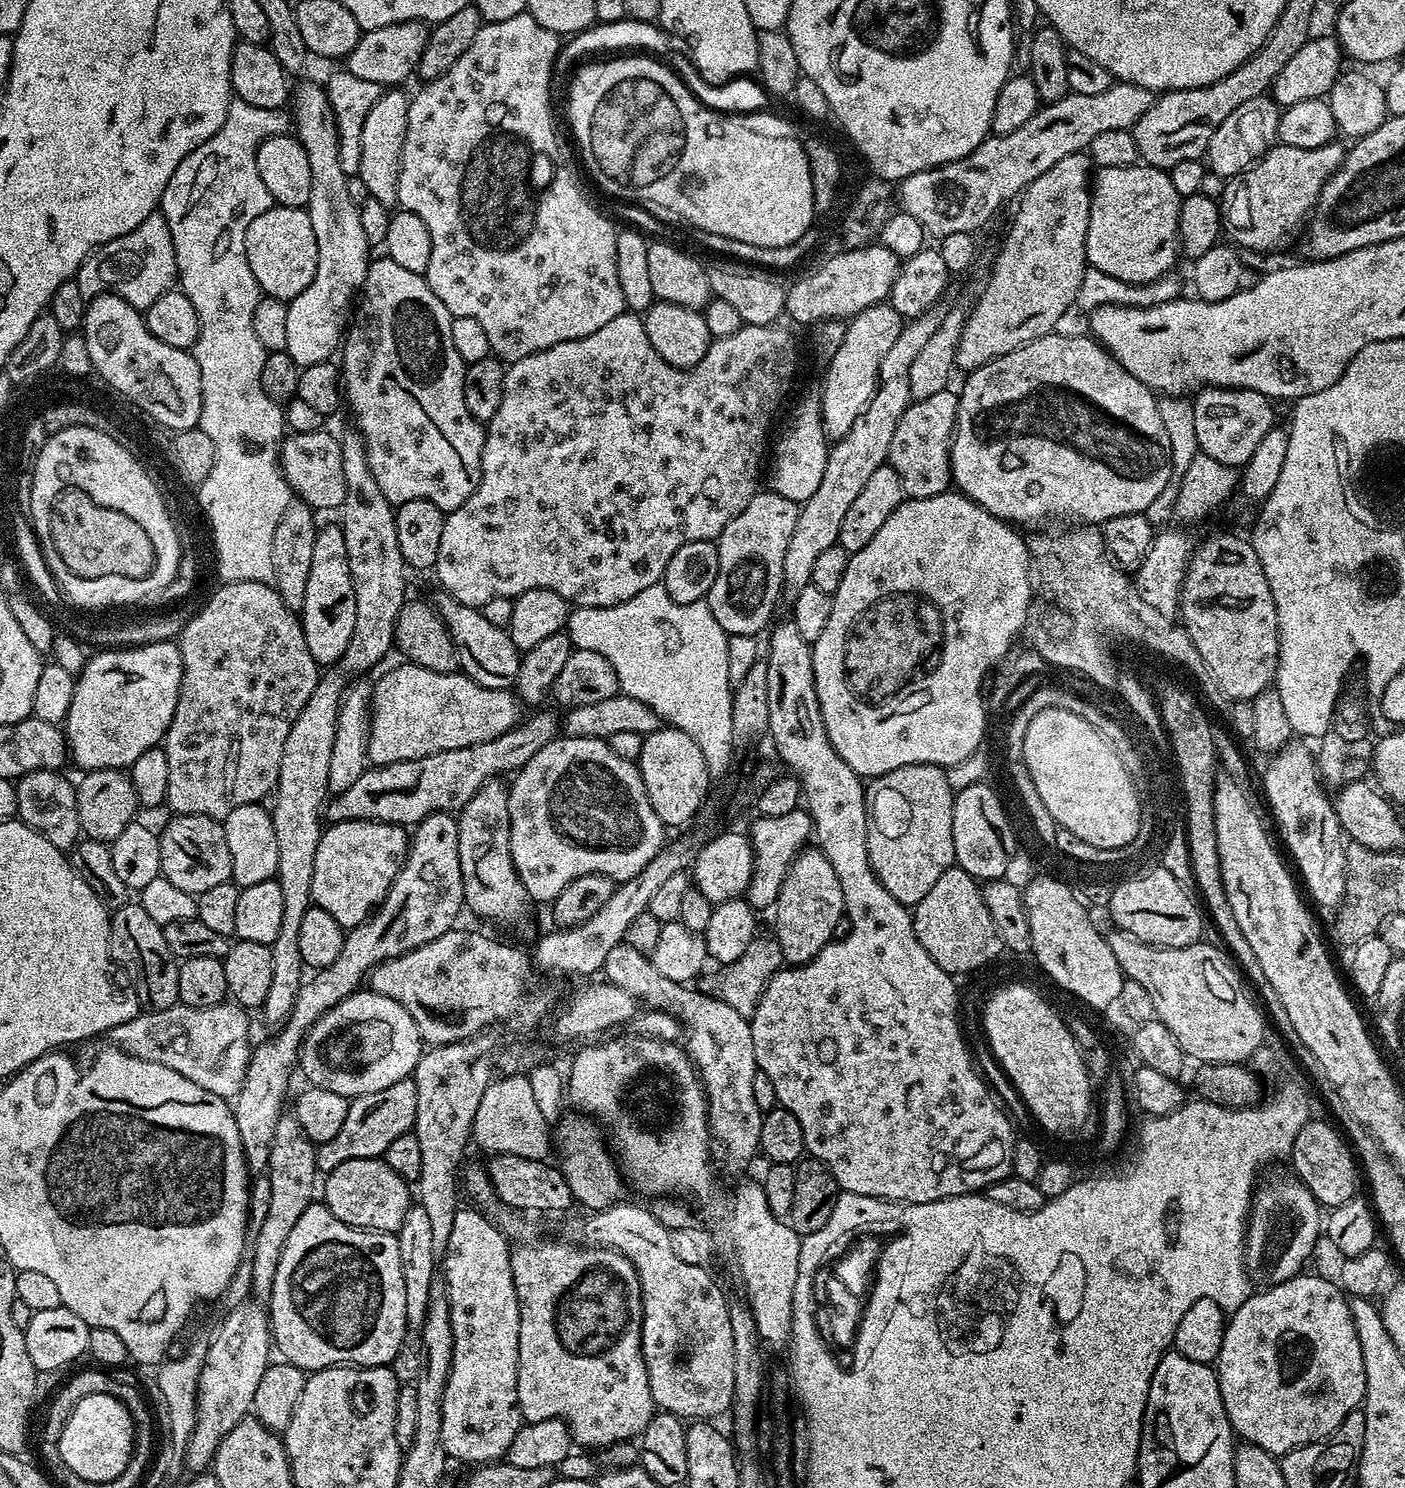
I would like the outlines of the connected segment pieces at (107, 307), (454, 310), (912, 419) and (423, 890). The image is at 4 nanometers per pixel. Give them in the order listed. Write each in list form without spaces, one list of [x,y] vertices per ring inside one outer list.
[[[103,295],[91,297],[88,300],[88,309],[84,315],[82,329],[86,350],[90,350],[90,362],[95,375],[116,384],[119,388],[124,388],[124,392],[128,392],[132,399],[138,400],[143,408],[148,408],[148,413],[165,430],[177,433],[187,428],[197,427],[202,410],[202,386],[195,355],[183,348],[166,346],[166,342],[158,342],[158,338],[154,338],[154,334],[150,334],[141,309],[130,306],[121,296]]]
[[[527,12],[518,14],[518,18],[510,18],[507,22],[484,24],[474,37],[474,42],[470,42],[470,50],[466,50],[466,54],[462,54],[462,58],[458,58],[458,62],[454,62],[454,66],[450,66],[446,74],[427,81],[423,85],[424,89],[417,96],[413,95],[408,102],[406,142],[398,174],[396,203],[403,211],[418,214],[418,218],[426,222],[426,230],[430,230],[432,249],[426,279],[430,290],[438,294],[438,302],[442,302],[442,306],[446,306],[446,310],[453,316],[474,318],[474,322],[479,322],[492,347],[492,355],[504,362],[521,360],[562,342],[586,338],[586,334],[602,330],[606,322],[614,322],[614,318],[618,318],[626,310],[622,285],[618,282],[617,225],[612,225],[584,197],[575,174],[564,165],[564,156],[560,153],[560,144],[552,129],[552,67],[557,67],[561,47],[561,37],[546,30],[546,26],[538,26],[536,19]]]
[[[945,390],[931,398],[913,400],[902,414],[890,441],[887,463],[898,470],[905,497],[921,500],[949,491],[952,484],[952,433],[956,430],[957,393]]]
[[[435,812],[415,825],[410,836],[408,856],[400,867],[399,874],[394,878],[390,890],[384,895],[380,907],[357,928],[347,929],[342,942],[342,954],[330,962],[330,966],[315,969],[300,985],[294,998],[293,1008],[287,1019],[279,1025],[278,1030],[269,1040],[255,1045],[252,1057],[246,1070],[246,1078],[242,1082],[242,1090],[231,1101],[230,1107],[234,1114],[234,1122],[238,1126],[238,1138],[242,1142],[244,1160],[248,1164],[249,1173],[263,1173],[270,1162],[270,1146],[274,1146],[274,1130],[278,1126],[278,1118],[285,1111],[284,1095],[288,1092],[288,1079],[292,1076],[292,1067],[297,1067],[300,1058],[300,1046],[304,1036],[318,1017],[326,1014],[338,1002],[361,991],[368,975],[382,962],[390,958],[398,958],[418,946],[426,946],[426,942],[434,942],[442,934],[453,931],[456,919],[460,916],[460,908],[465,907],[464,887],[462,886],[462,866],[458,862],[458,826],[457,817],[447,812]]]

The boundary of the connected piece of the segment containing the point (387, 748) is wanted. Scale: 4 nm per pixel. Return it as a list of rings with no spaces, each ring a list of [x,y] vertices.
[[[400,662],[397,668],[390,669],[380,681],[372,684],[370,707],[372,729],[368,735],[368,758],[379,766],[490,742],[516,727],[521,719],[522,704],[509,689],[487,688],[459,671],[435,672],[411,662]]]

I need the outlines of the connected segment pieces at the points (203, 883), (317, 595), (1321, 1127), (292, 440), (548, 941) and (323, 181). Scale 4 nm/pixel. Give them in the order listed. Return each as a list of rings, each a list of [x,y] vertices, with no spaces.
[[[173,815],[171,819],[172,821],[164,829],[159,829],[158,832],[160,837],[160,853],[162,854],[160,871],[164,877],[170,882],[174,882],[174,886],[178,886],[178,890],[186,890],[193,894],[205,892],[219,884],[229,883],[232,879],[230,850],[226,846],[226,834],[224,833],[223,823],[214,816]]]
[[[339,523],[328,524],[325,528],[323,525],[314,538],[302,623],[306,646],[310,646],[310,654],[314,654],[317,665],[335,665],[336,660],[346,654],[350,634],[354,634],[354,582],[350,578],[350,562],[346,558],[344,530]]]
[[[1309,1119],[1308,1124],[1302,1126],[1302,1130],[1298,1130],[1298,1138],[1294,1138],[1294,1146],[1290,1153],[1292,1168],[1296,1171],[1293,1172],[1295,1179],[1305,1184],[1310,1194],[1314,1194],[1316,1201],[1328,1210],[1345,1204],[1347,1200],[1357,1195],[1357,1157],[1346,1143],[1345,1137],[1335,1127],[1333,1128],[1324,1120]]]
[[[328,430],[285,435],[278,453],[280,471],[289,489],[312,509],[336,508],[343,509],[346,498],[346,478],[342,474],[342,450],[339,439],[331,436]]]
[[[665,846],[660,849],[660,853],[638,874],[634,874],[630,879],[617,883],[614,894],[586,922],[575,924],[573,928],[560,928],[548,932],[536,944],[534,951],[534,964],[537,969],[544,972],[561,972],[564,976],[588,976],[591,972],[599,973],[606,962],[606,954],[614,950],[614,946],[624,943],[626,929],[630,927],[630,922],[638,918],[638,914],[648,911],[650,898],[669,880],[673,874],[688,872],[694,861],[696,861],[697,849],[693,848],[671,848]]]
[[[304,82],[292,92],[292,122],[295,135],[301,146],[306,150],[310,163],[310,202],[306,205],[306,211],[314,229],[315,241],[318,242],[318,268],[314,274],[310,286],[298,294],[298,298],[289,301],[286,318],[286,342],[285,351],[290,354],[295,364],[304,367],[316,365],[324,360],[329,361],[332,352],[339,347],[343,339],[350,308],[348,306],[355,301],[356,295],[364,285],[365,276],[368,273],[370,263],[370,245],[366,234],[363,233],[362,220],[359,205],[351,201],[347,191],[348,176],[342,170],[342,164],[338,155],[337,126],[333,120],[332,107],[329,105],[327,91],[312,82]]]

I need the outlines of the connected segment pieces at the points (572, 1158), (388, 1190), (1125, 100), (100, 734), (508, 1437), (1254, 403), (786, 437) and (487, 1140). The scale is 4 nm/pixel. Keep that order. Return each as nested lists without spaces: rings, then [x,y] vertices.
[[[584,1114],[572,1115],[576,1116],[561,1115],[554,1128],[554,1152],[560,1155],[558,1167],[563,1172],[572,1191],[572,1199],[577,1205],[585,1204],[588,1210],[611,1208],[625,1199],[626,1180],[618,1167],[617,1157],[610,1151],[602,1135],[601,1125],[595,1119]]]
[[[354,1158],[350,1162],[342,1162],[342,1166],[323,1177],[322,1200],[328,1205],[334,1218],[338,1218],[343,1224],[349,1224],[351,1228],[393,1234],[399,1233],[409,1208],[414,1204],[409,1181],[394,1174],[394,1170],[390,1170],[390,1166],[386,1166],[380,1158]]]
[[[1113,83],[1102,94],[1078,94],[1077,92],[1063,96],[1053,104],[1044,104],[1036,109],[1036,112],[1026,122],[1026,126],[1018,126],[1014,134],[989,135],[976,149],[964,156],[961,160],[952,160],[948,164],[940,164],[936,168],[927,168],[921,172],[909,172],[898,184],[898,204],[905,212],[909,212],[918,222],[924,226],[924,231],[929,237],[939,238],[946,234],[958,234],[959,232],[979,233],[979,228],[999,210],[1000,204],[1007,200],[1015,201],[1024,189],[1034,182],[1054,162],[1066,158],[1066,154],[1074,154],[1087,149],[1098,134],[1106,130],[1131,129],[1132,125],[1150,110],[1154,99],[1154,93],[1149,88],[1134,86],[1133,84]]]
[[[159,642],[142,644],[139,647],[122,647],[115,650],[97,651],[97,656],[92,656],[87,661],[84,671],[78,676],[76,689],[74,690],[74,702],[70,702],[68,719],[66,721],[66,739],[71,763],[77,764],[80,770],[91,770],[93,768],[119,768],[127,769],[141,754],[146,754],[146,750],[157,747],[163,741],[168,732],[170,722],[174,718],[174,706],[178,706],[178,694],[182,686],[182,658],[180,649],[172,642]]]
[[[472,1206],[466,1208],[456,1213],[454,1230],[450,1230],[450,1242],[442,1261],[442,1275],[448,1284],[454,1330],[452,1369],[442,1402],[442,1443],[451,1459],[453,1456],[456,1460],[465,1460],[468,1466],[479,1466],[499,1461],[507,1453],[510,1442],[514,1442],[514,1434],[518,1434],[522,1423],[518,1406],[520,1311],[510,1270],[512,1253],[509,1237],[498,1231],[483,1211]]]
[[[1201,387],[1192,400],[1194,430],[1198,433],[1201,453],[1234,469],[1247,464],[1254,450],[1258,450],[1262,438],[1266,438],[1268,431],[1277,423],[1272,407],[1274,404],[1269,397],[1249,388]]]
[[[812,398],[812,400],[802,401],[797,406],[796,413],[789,418],[784,433],[777,440],[775,437],[774,451],[770,456],[770,468],[772,464],[771,491],[782,494],[782,498],[790,498],[798,505],[803,504],[810,498],[810,494],[814,494],[814,490],[818,490],[818,485],[822,482],[829,447],[830,441],[824,432],[819,399]]]
[[[527,1075],[504,1076],[488,1084],[472,1130],[475,1145],[477,1143],[490,1154],[544,1160],[552,1148],[549,1123],[540,1112]]]

